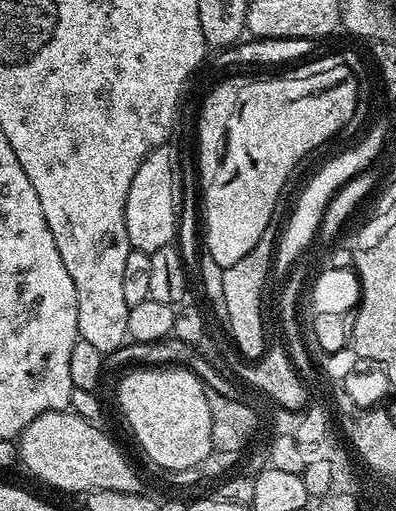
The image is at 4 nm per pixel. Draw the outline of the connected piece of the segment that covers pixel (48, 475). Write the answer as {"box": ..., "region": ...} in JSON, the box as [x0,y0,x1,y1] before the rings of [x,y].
{"box":[18,412,140,492],"region":[[[47,412],[18,437],[18,460],[28,467],[32,476],[37,476],[44,484],[57,488],[60,492],[140,492],[140,476],[132,469],[124,452],[100,429],[99,423],[82,418],[77,412]]]}

